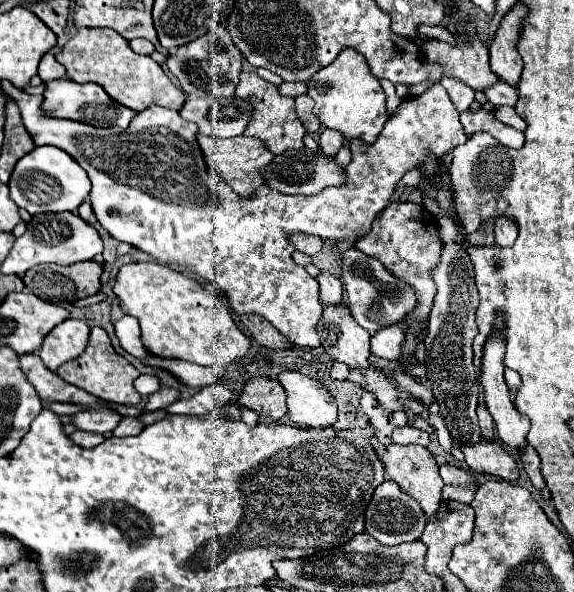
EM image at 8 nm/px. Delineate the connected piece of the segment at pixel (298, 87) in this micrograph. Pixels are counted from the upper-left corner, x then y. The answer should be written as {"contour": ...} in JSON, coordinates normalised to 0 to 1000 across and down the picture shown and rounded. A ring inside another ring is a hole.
{"contour":[[[493,139],[493,142],[486,145],[486,155],[490,155],[493,162],[514,166],[514,162],[535,155],[535,142],[524,142],[524,139]]]}

